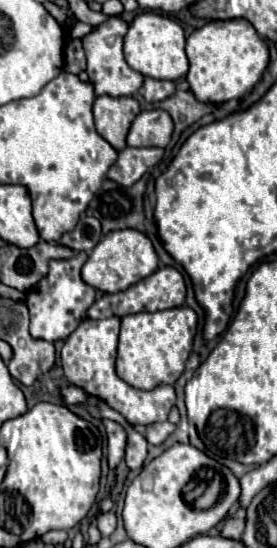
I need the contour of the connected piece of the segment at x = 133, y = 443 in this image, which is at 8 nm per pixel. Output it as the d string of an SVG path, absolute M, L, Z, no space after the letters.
M128 428L128 444L126 444L126 466L130 470L140 470L146 460L146 438L138 434L134 428Z

